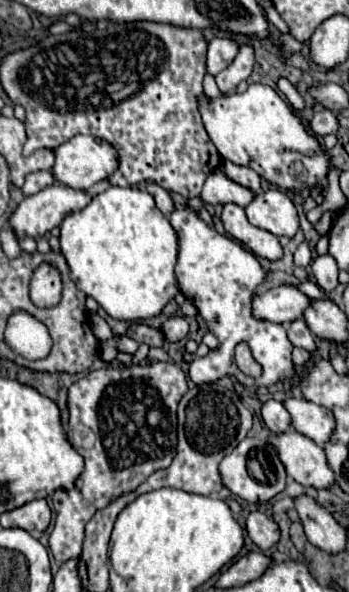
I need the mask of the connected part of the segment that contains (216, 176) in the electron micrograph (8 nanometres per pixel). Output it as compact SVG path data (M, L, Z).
M221 169L213 171L201 191L201 201L209 203L209 205L227 205L227 203L235 203L239 207L247 207L253 199L253 191L249 191L247 187L241 187L237 183L233 183L231 179L225 177L225 173Z

